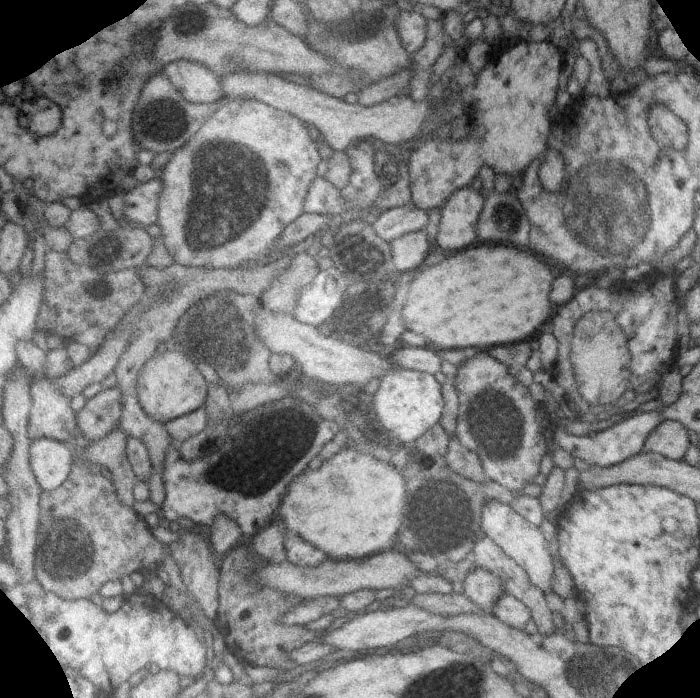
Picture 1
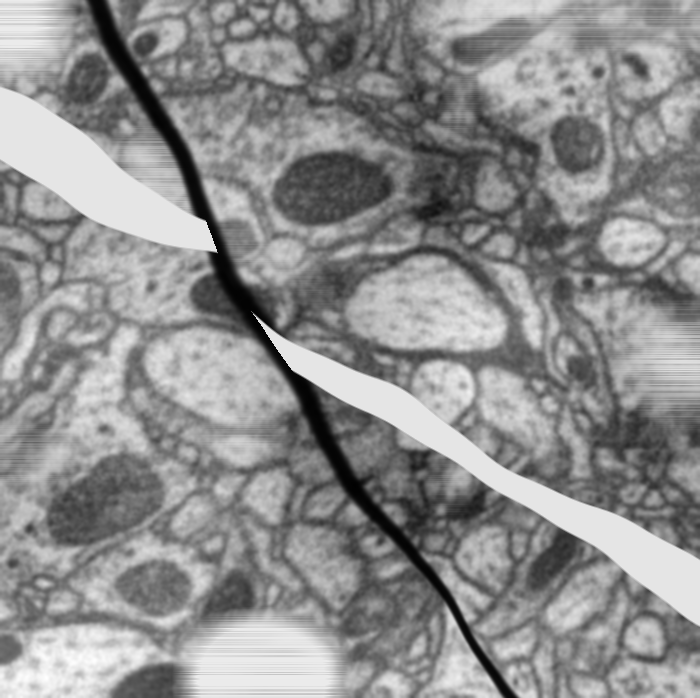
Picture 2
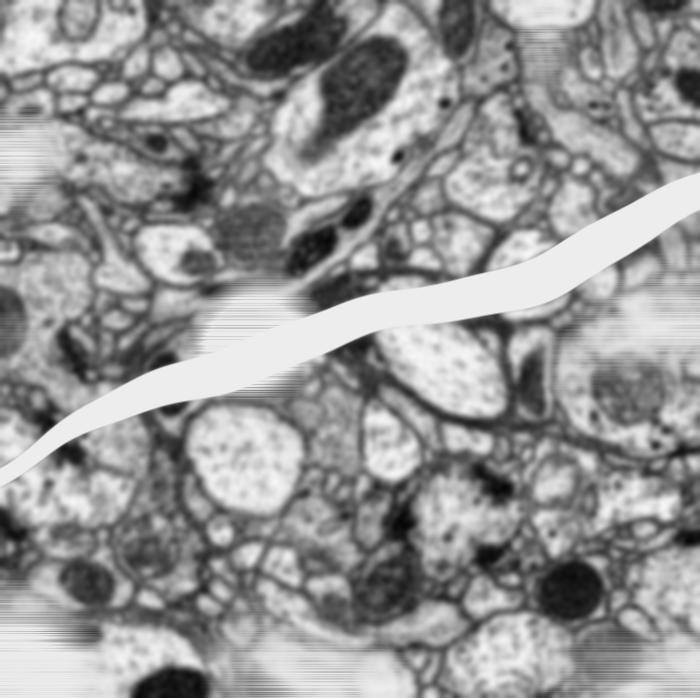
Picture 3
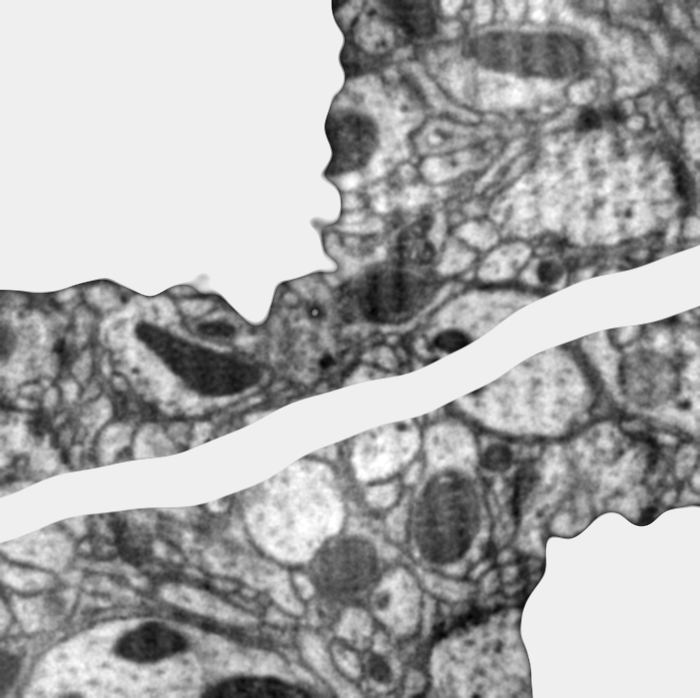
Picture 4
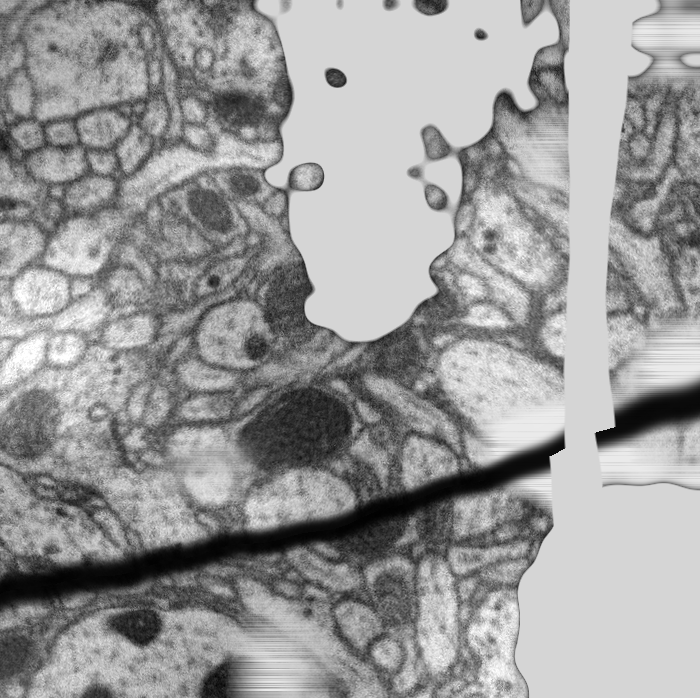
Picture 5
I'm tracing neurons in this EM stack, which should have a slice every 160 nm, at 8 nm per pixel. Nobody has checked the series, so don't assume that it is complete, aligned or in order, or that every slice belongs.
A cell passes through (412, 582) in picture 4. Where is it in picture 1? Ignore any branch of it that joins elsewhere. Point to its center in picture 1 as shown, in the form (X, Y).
(514, 535)

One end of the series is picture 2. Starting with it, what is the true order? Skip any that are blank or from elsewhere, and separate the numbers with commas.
2, 3, 5, 1, 4

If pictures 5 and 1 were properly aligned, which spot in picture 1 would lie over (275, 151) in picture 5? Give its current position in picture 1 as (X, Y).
(135, 200)

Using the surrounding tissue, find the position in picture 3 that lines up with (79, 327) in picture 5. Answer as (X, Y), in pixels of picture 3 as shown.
(28, 229)

